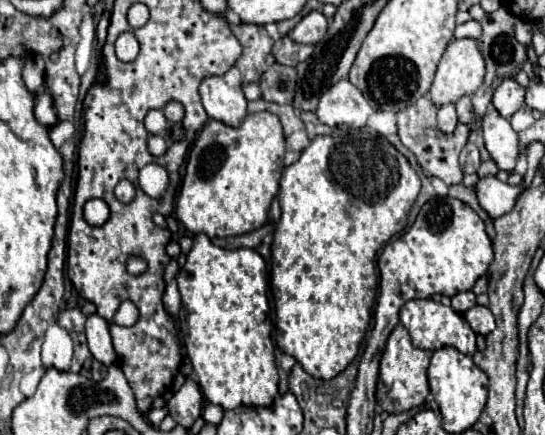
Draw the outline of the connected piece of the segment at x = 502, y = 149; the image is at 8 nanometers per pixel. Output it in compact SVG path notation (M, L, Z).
M492 108L482 118L480 128L492 160L498 164L500 170L512 172L516 166L516 154L520 148L518 148L518 136L512 130L510 122L504 116L500 116L496 108Z

